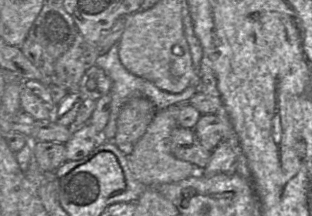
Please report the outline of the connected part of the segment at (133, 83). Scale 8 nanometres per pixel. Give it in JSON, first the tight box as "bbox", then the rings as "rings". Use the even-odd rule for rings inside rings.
{"bbox":[96,41,198,145],"rings":[[[119,41],[115,42],[107,53],[97,57],[96,65],[102,68],[112,81],[111,89],[108,92],[112,96],[112,102],[110,106],[111,108],[110,118],[103,131],[100,134],[98,133],[98,145],[108,141],[113,141],[116,135],[116,128],[117,128],[116,122],[118,115],[120,113],[122,106],[129,99],[134,97],[147,98],[155,105],[157,110],[160,111],[177,103],[188,103],[189,99],[193,97],[193,95],[197,92],[198,85],[190,85],[181,93],[169,93],[161,90],[152,82],[145,80],[141,77],[138,77],[136,75],[133,75],[128,70],[126,70],[126,68],[120,62]]]}

